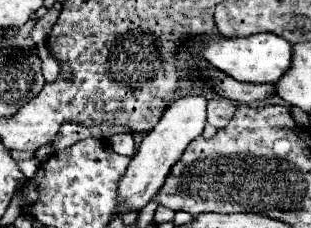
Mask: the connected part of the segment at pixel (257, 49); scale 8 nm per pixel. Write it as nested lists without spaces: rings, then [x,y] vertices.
[[[253,34],[245,38],[219,38],[211,40],[203,50],[203,56],[221,72],[237,78],[239,82],[275,84],[287,72],[293,58],[293,44],[277,34]]]

